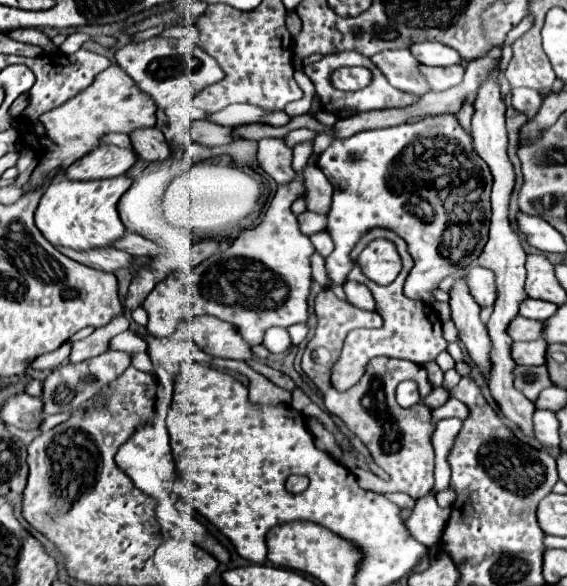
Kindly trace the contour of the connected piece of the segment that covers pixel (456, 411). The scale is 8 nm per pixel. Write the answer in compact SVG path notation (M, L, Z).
M449 396L446 404L442 405L442 408L436 408L432 411L432 423L435 424L443 418L452 418L452 416L464 421L468 414L469 410L463 402Z

